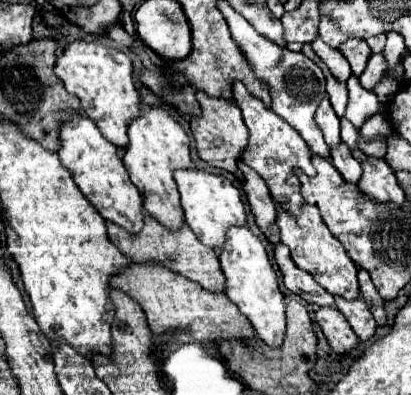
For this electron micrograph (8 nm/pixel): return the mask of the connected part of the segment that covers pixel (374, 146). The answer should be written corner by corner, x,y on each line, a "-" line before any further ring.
359,134
359,150
363,154
375,156
375,158
383,158
385,156
385,148
387,148
385,138
371,138
371,140
367,140
367,138
363,138

